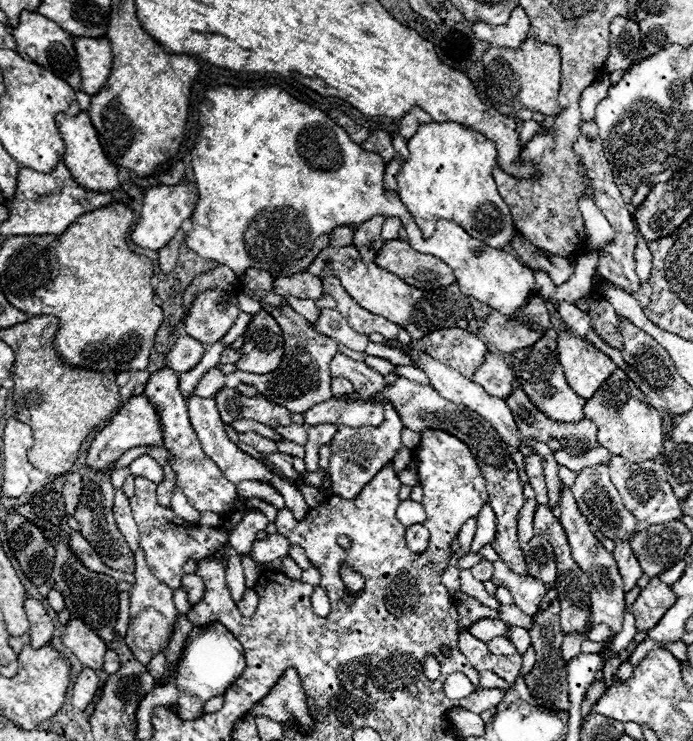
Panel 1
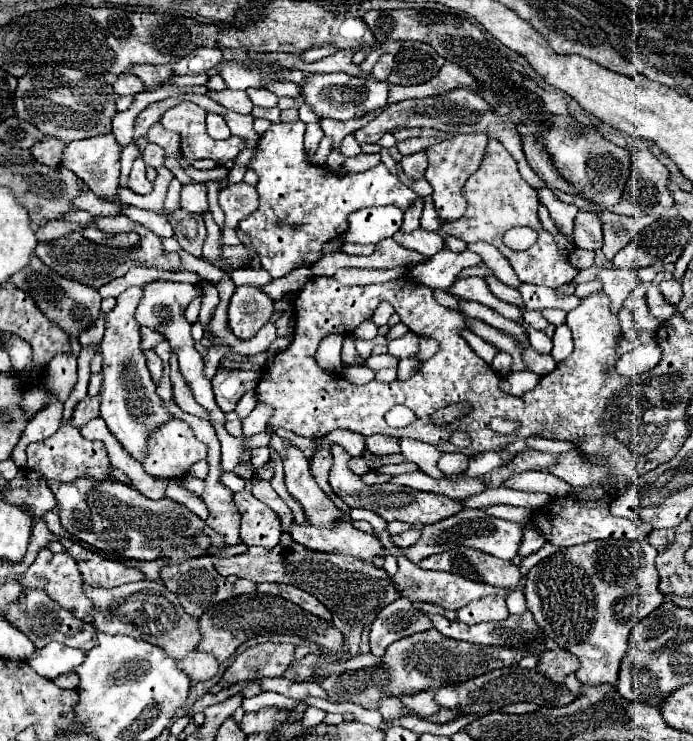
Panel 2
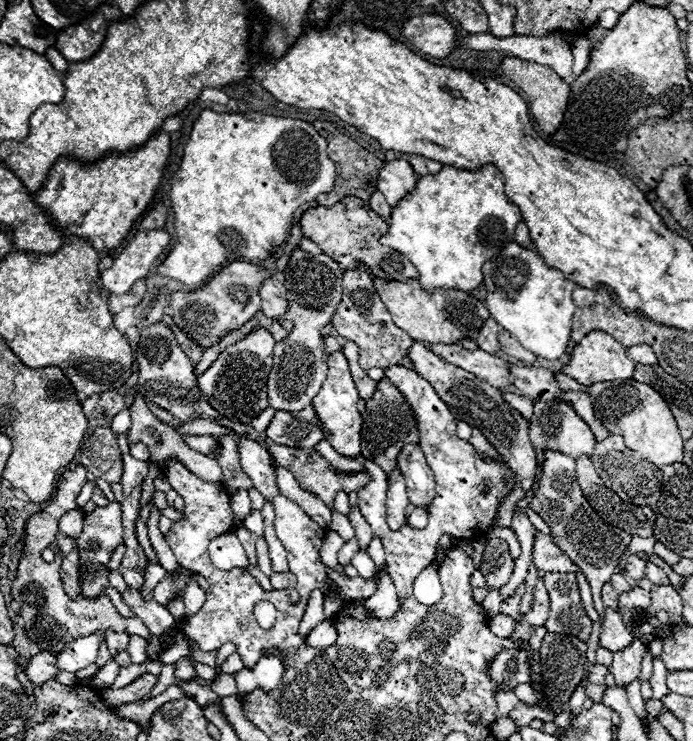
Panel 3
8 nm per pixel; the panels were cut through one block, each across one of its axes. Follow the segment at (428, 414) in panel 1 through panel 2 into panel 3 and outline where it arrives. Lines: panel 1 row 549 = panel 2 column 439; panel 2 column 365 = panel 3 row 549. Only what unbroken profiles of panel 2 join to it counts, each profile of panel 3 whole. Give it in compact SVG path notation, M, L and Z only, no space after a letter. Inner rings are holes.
M490 538L482 554L484 556L482 556L480 572L486 578L486 586L474 588L474 598L478 604L482 604L482 600L488 596L492 588L502 588L504 584L508 584L514 570L514 560L510 558L508 544L502 538Z

